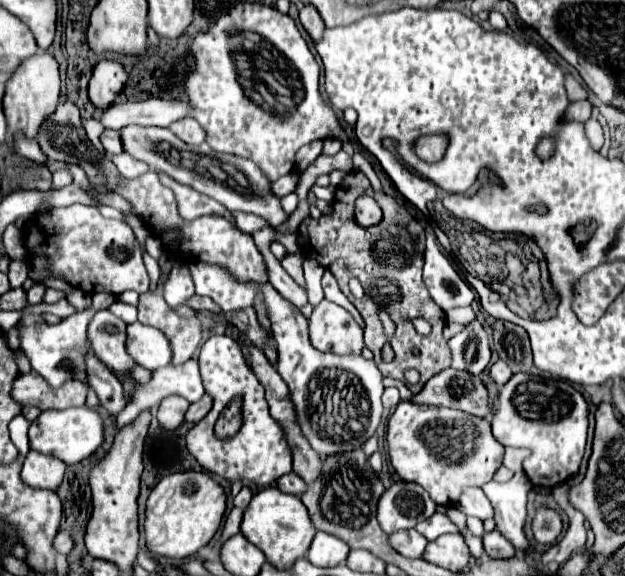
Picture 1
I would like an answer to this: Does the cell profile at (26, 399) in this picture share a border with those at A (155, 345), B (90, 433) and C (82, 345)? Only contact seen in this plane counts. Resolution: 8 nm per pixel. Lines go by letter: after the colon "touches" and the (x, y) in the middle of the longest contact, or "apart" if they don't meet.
A: apart
B: touches (62, 409)
C: touches (62, 384)

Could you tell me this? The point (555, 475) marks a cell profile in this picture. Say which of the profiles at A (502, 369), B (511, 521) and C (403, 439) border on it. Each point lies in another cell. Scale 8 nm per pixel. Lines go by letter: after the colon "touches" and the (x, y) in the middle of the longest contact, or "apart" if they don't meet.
A: touches (507, 381)
B: touches (528, 478)
C: touches (493, 434)

